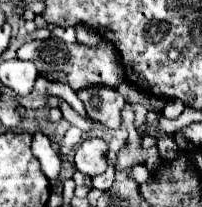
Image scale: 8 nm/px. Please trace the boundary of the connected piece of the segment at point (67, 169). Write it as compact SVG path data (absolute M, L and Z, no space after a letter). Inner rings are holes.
M62 159L61 161L62 161L61 165L62 167L59 178L55 181L50 182L50 186L52 189L55 188L57 185L61 184L62 182L64 182L65 180L72 178L75 172L75 166L71 165L70 162L68 163L68 161L64 159Z

